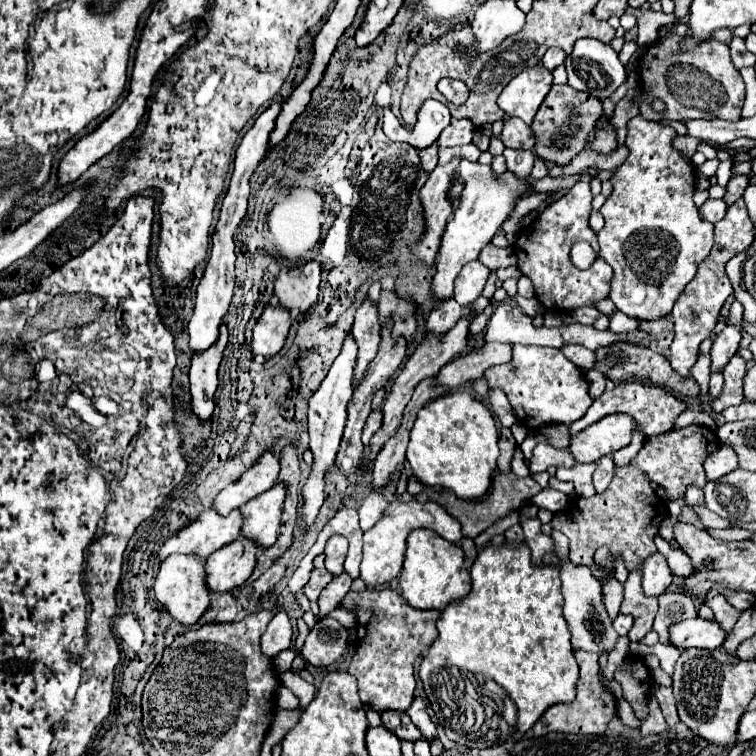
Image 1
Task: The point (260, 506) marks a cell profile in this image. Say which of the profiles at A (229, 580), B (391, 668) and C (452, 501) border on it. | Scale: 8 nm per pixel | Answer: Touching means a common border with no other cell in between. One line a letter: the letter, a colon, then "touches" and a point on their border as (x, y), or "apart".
A: touches (251, 540)
B: apart
C: apart

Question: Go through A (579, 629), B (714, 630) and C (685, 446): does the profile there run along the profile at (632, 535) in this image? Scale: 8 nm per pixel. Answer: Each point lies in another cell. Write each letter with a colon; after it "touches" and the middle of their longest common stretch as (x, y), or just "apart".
A: touches (585, 565)
B: apart
C: touches (641, 470)

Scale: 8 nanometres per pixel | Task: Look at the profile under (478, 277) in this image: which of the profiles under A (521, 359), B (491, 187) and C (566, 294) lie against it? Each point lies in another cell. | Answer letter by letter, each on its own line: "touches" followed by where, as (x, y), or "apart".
A: apart
B: touches (458, 274)
C: apart

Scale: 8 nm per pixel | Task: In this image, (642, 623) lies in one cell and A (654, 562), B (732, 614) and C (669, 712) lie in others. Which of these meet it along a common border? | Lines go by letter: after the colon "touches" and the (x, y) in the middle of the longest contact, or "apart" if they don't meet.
A: touches (641, 585)
B: apart
C: apart

